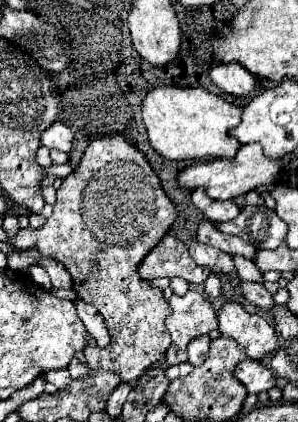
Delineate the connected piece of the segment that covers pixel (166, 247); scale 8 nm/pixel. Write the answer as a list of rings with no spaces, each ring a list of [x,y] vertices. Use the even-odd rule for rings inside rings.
[[[171,234],[163,236],[163,240],[139,262],[139,268],[141,268],[141,264],[145,264],[145,274],[147,274],[149,280],[151,278],[159,278],[159,276],[167,276],[167,278],[181,276],[181,278],[185,278],[191,284],[203,284],[207,280],[207,276],[209,276],[209,270],[197,266],[193,262],[193,258],[189,258],[189,252],[187,252],[185,244],[181,240],[177,240],[175,236],[171,236]]]

